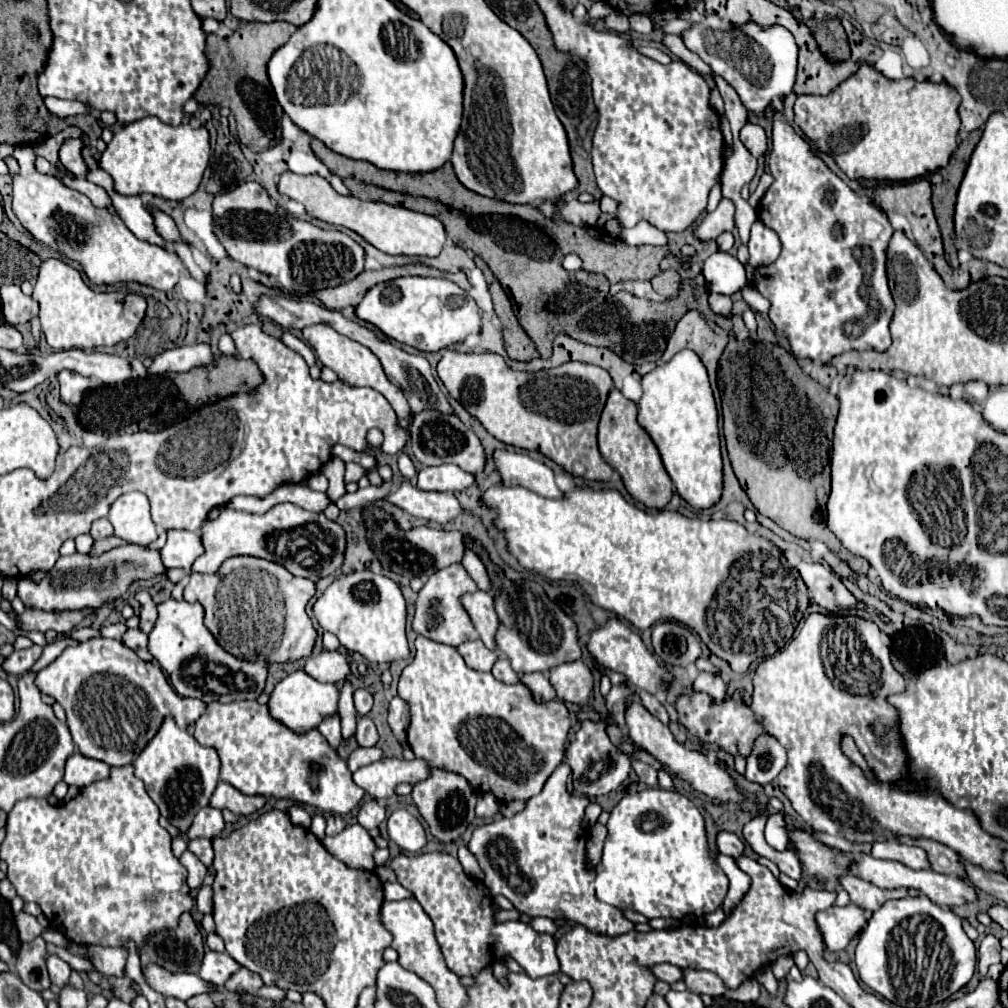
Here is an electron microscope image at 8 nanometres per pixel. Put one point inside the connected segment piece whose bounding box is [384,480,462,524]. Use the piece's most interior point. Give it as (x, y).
(439, 506)

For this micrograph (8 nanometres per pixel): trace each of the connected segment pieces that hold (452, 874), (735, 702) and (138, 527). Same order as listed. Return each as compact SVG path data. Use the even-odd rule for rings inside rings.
M426 852L426 854L420 854L420 856L398 854L386 866L396 874L398 882L414 894L414 898L422 904L424 912L434 922L436 940L442 948L446 966L452 972L456 972L458 976L478 976L486 966L496 964L496 962L504 962L506 958L514 958L530 978L542 978L542 976L558 974L560 964L558 964L558 956L556 956L554 938L550 934L536 932L530 924L524 924L524 922L498 922L494 918L496 910L494 910L490 890L486 888L486 884L482 880L468 876L464 872L462 864L458 862L458 858L454 858L446 852Z
M694 692L684 694L676 702L678 718L700 740L716 742L718 746L728 750L732 756L736 756L736 754L748 756L748 750L752 748L754 738L758 734L764 734L764 728L758 724L752 710L744 702L740 702L740 694L742 692L736 692L732 700L726 700L726 702L720 702L720 704L714 704L712 698L708 698L708 694L694 694Z
M140 492L122 494L110 508L108 520L118 538L132 544L152 544L158 538L156 526L150 518L148 498Z

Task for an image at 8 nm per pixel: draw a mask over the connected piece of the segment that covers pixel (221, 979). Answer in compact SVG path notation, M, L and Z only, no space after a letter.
M208 950L202 966L200 966L200 978L214 984L214 986L224 986L224 982L238 970L238 962L226 954L226 952L214 952Z

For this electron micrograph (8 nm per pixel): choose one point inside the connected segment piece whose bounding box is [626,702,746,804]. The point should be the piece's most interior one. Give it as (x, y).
(647, 732)

